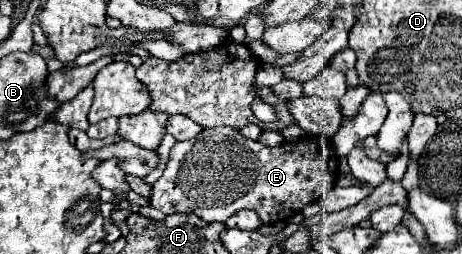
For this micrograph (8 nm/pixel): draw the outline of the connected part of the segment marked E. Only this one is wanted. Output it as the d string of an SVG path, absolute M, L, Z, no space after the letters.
M213 128L201 130L197 138L189 142L177 142L171 148L171 156L163 176L153 184L151 204L153 208L175 214L187 212L203 218L205 222L227 222L239 210L255 210L263 224L285 222L289 216L295 216L303 210L303 206L323 198L337 180L337 152L329 140L329 136L307 136L295 142L283 142L281 146L267 148L255 140L245 138L239 130L233 128Z

